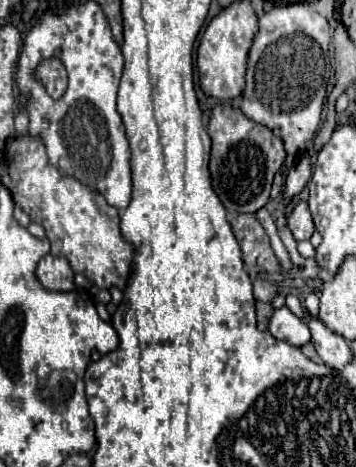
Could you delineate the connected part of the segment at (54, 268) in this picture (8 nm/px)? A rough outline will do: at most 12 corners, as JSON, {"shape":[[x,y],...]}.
{"shape":[[46,255],[36,269],[48,291],[72,291],[74,271],[64,257]]}

